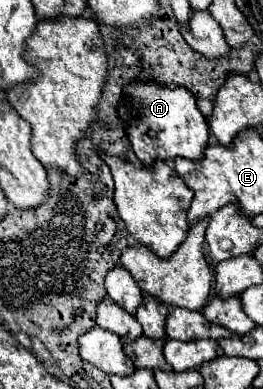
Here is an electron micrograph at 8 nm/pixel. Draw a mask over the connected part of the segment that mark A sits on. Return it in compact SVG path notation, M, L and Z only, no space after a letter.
M131 82L123 88L123 96L125 100L119 102L117 114L123 118L123 122L129 120L129 124L125 126L127 138L133 146L133 152L145 166L153 164L153 160L157 158L203 158L203 150L209 140L209 126L195 104L195 96L187 88L167 88L151 82Z

